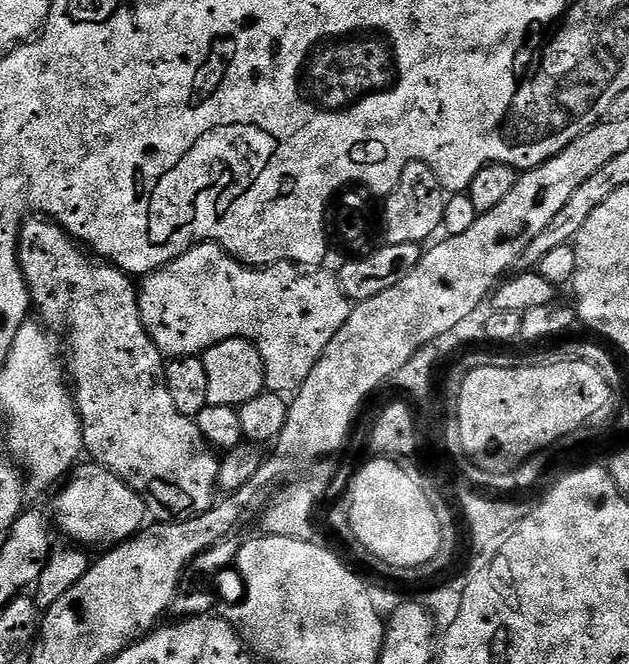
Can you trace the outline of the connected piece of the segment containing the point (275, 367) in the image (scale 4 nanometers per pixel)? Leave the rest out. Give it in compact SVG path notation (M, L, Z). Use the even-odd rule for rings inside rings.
M197 244L177 260L143 277L138 288L142 323L166 358L203 357L205 352L218 346L218 342L251 340L264 363L267 391L295 394L300 391L306 378L310 378L310 370L314 370L326 346L330 346L330 338L342 330L354 307L353 301L342 290L339 275L332 273L331 276L320 271L324 270L304 271L294 264L245 266L219 244Z

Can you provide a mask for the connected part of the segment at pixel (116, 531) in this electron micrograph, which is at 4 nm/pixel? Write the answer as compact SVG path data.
M95 462L87 463L81 463L71 479L59 489L60 505L57 506L56 512L54 511L54 524L59 531L61 528L72 539L69 541L77 545L93 544L94 547L100 548L96 550L107 550L129 540L145 527L146 501L140 493L108 468L102 468Z

